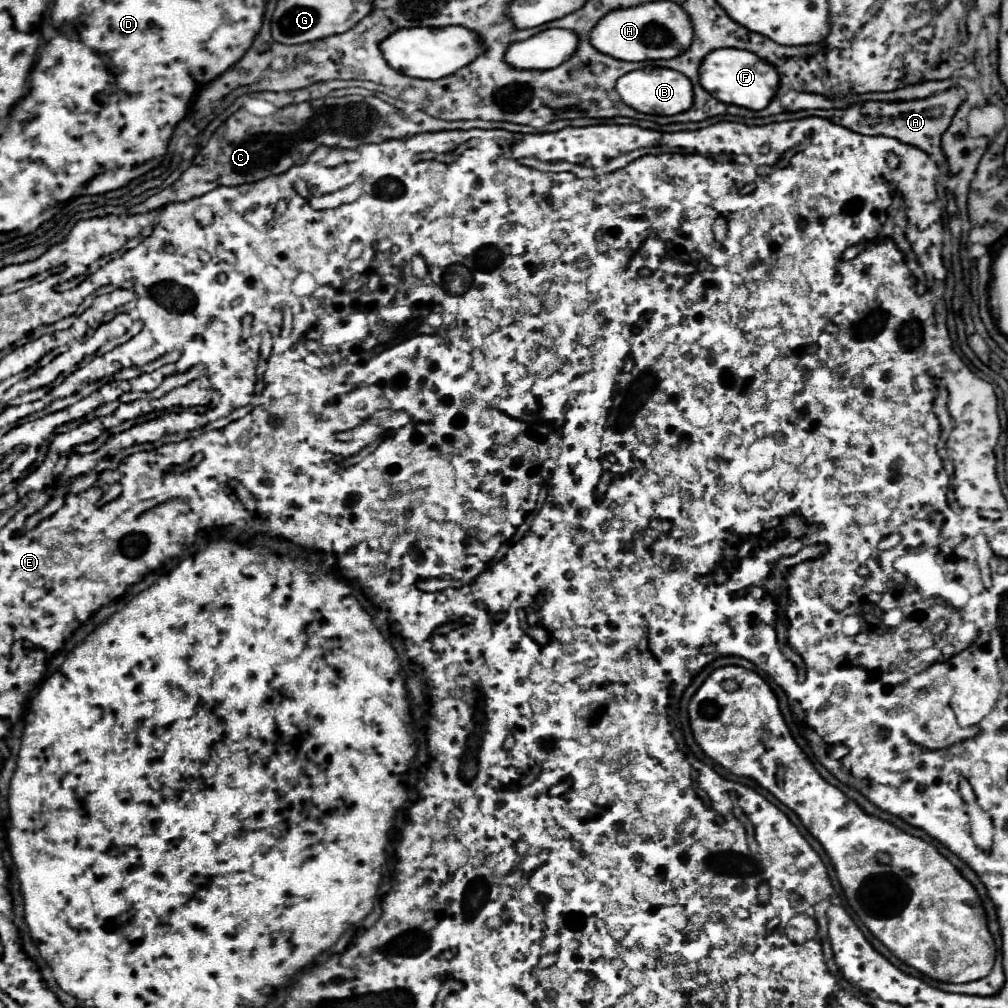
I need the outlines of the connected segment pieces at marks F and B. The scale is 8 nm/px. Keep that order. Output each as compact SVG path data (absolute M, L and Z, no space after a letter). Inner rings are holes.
M737 48L713 50L703 60L699 74L701 74L701 86L711 96L715 96L725 104L743 106L749 110L767 108L767 104L777 96L777 90L779 90L779 74L775 66L771 66L769 62L763 62L763 58L759 58L749 50L737 50Z
M643 68L643 70L629 72L617 80L615 90L627 106L631 106L643 114L673 116L673 114L681 114L693 106L691 80L683 74L679 74L677 70L669 70L669 68Z

